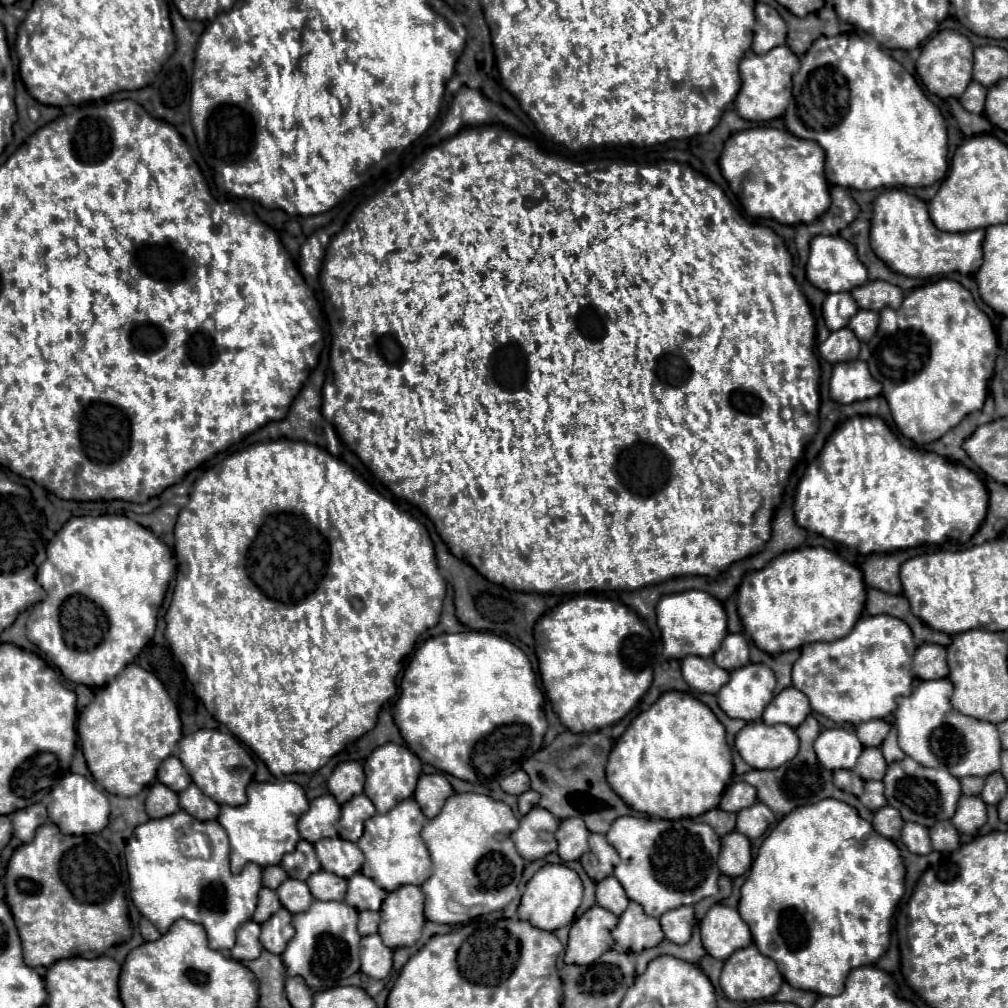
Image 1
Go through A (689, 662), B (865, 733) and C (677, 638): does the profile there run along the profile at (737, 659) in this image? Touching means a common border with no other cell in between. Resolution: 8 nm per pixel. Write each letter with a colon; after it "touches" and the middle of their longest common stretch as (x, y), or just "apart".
A: touches (719, 666)
B: apart
C: touches (720, 644)

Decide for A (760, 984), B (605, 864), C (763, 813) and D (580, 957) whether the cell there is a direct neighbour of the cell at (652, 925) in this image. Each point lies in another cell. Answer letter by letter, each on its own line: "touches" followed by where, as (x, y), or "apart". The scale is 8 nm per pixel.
A: apart
B: apart
C: apart
D: touches (612, 932)

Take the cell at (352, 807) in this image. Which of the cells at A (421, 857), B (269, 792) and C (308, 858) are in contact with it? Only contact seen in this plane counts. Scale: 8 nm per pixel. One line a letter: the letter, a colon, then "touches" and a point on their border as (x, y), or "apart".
A: touches (363, 824)
B: apart
C: apart

